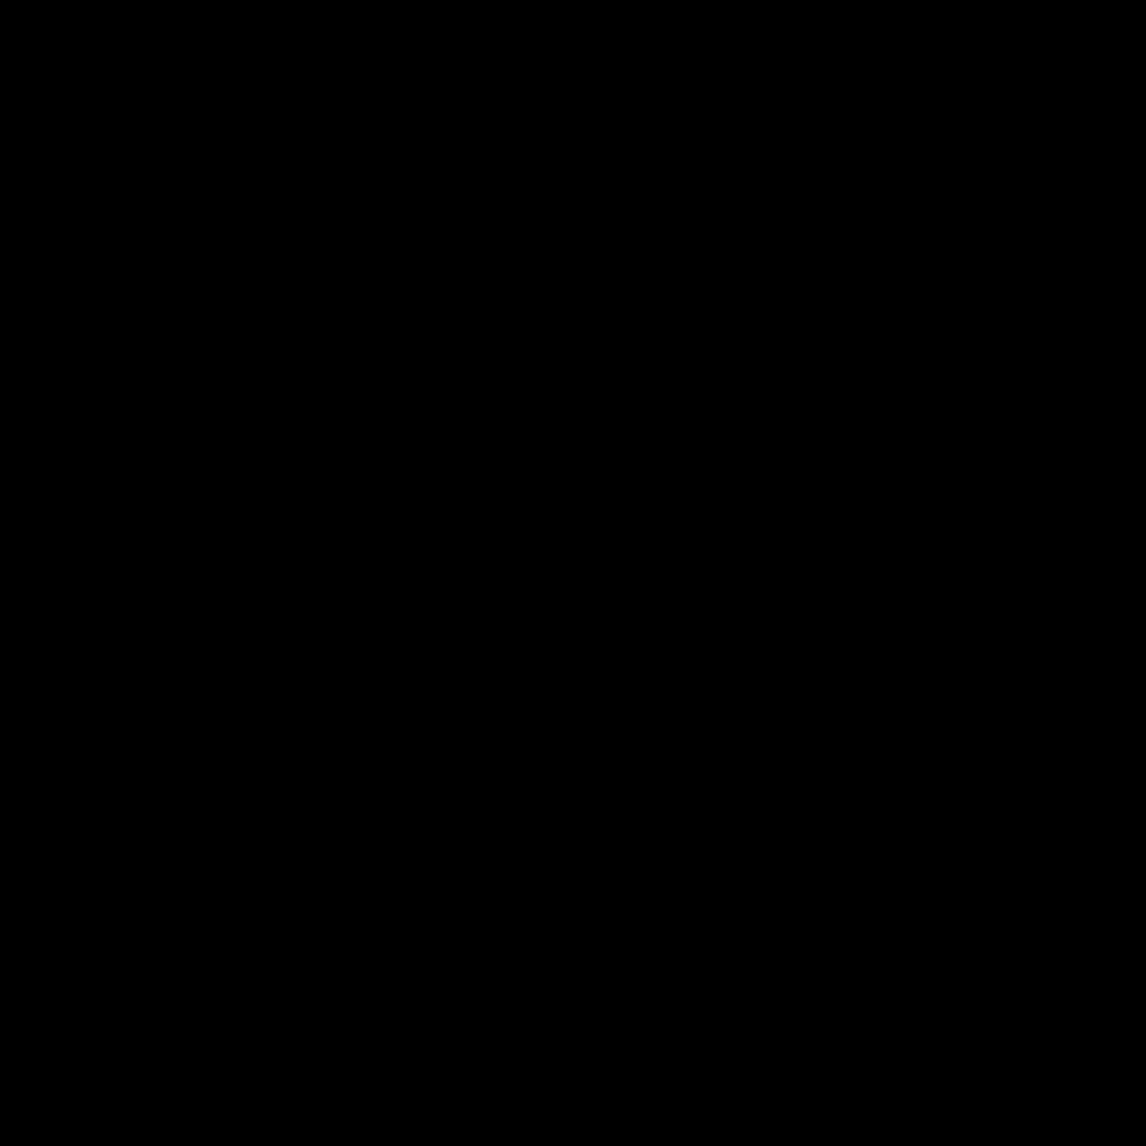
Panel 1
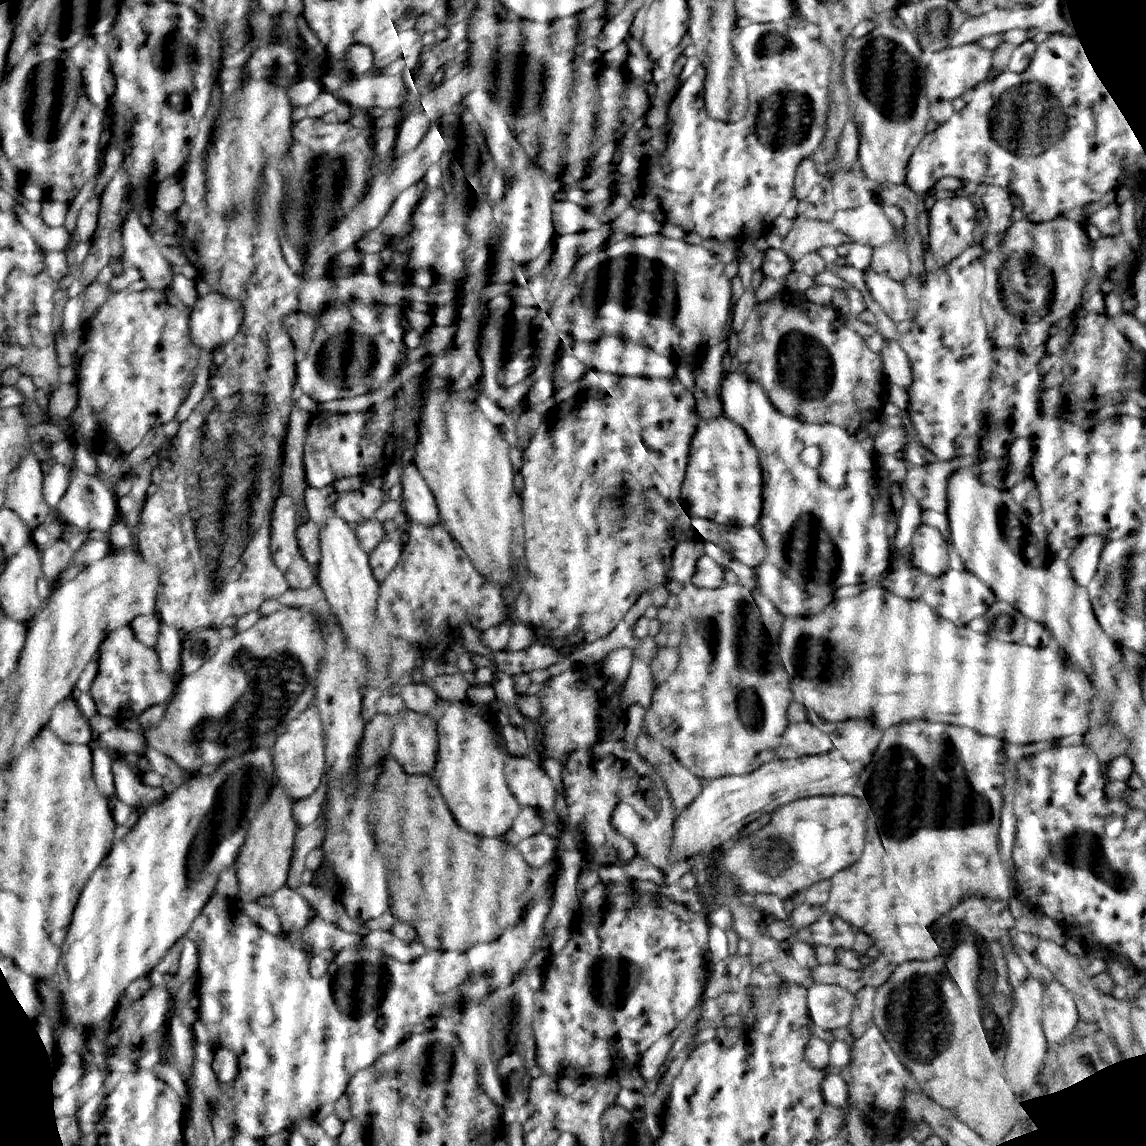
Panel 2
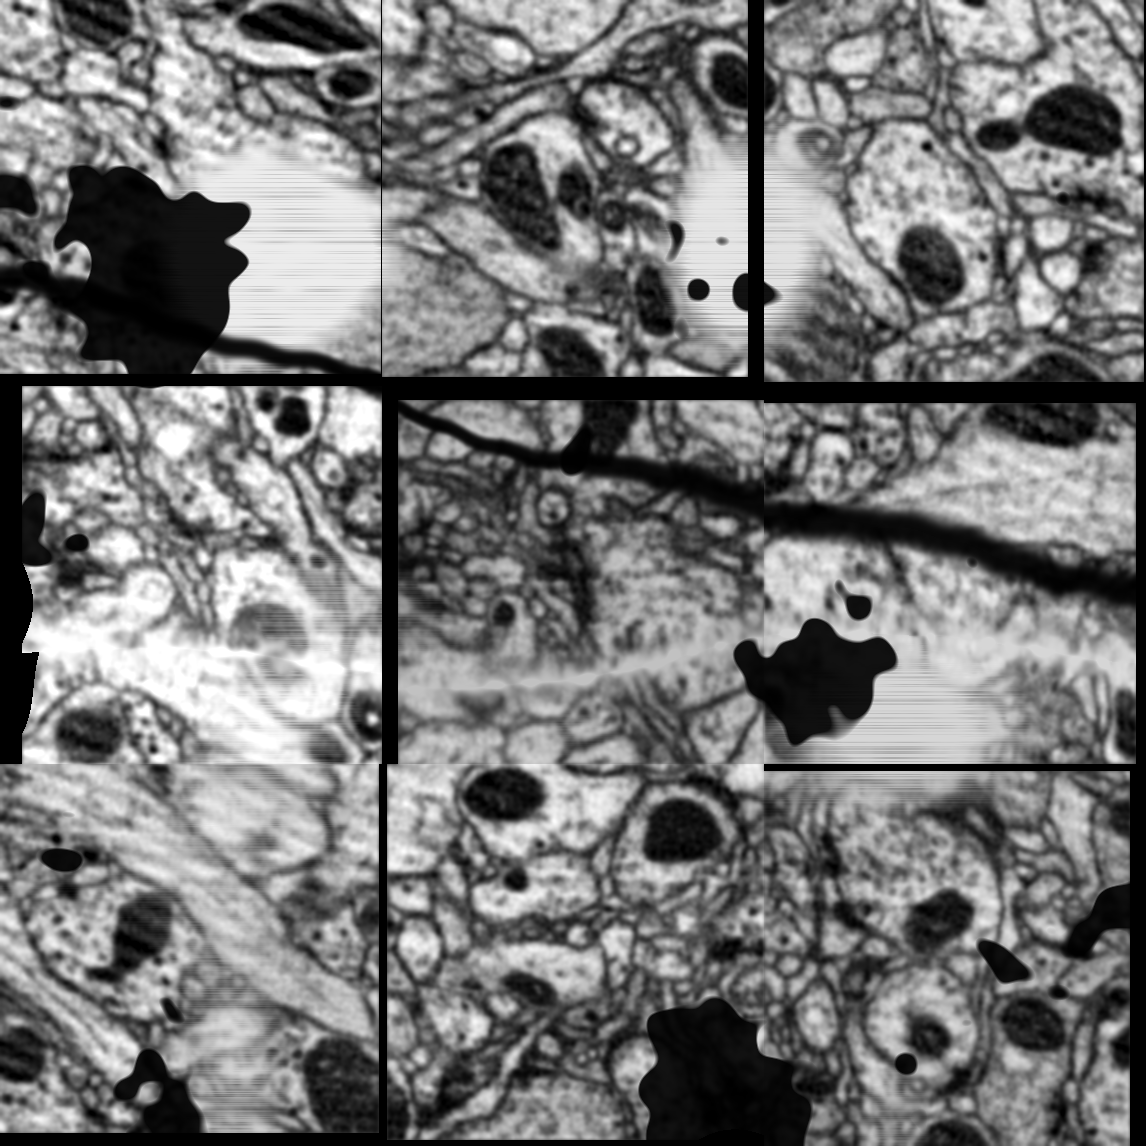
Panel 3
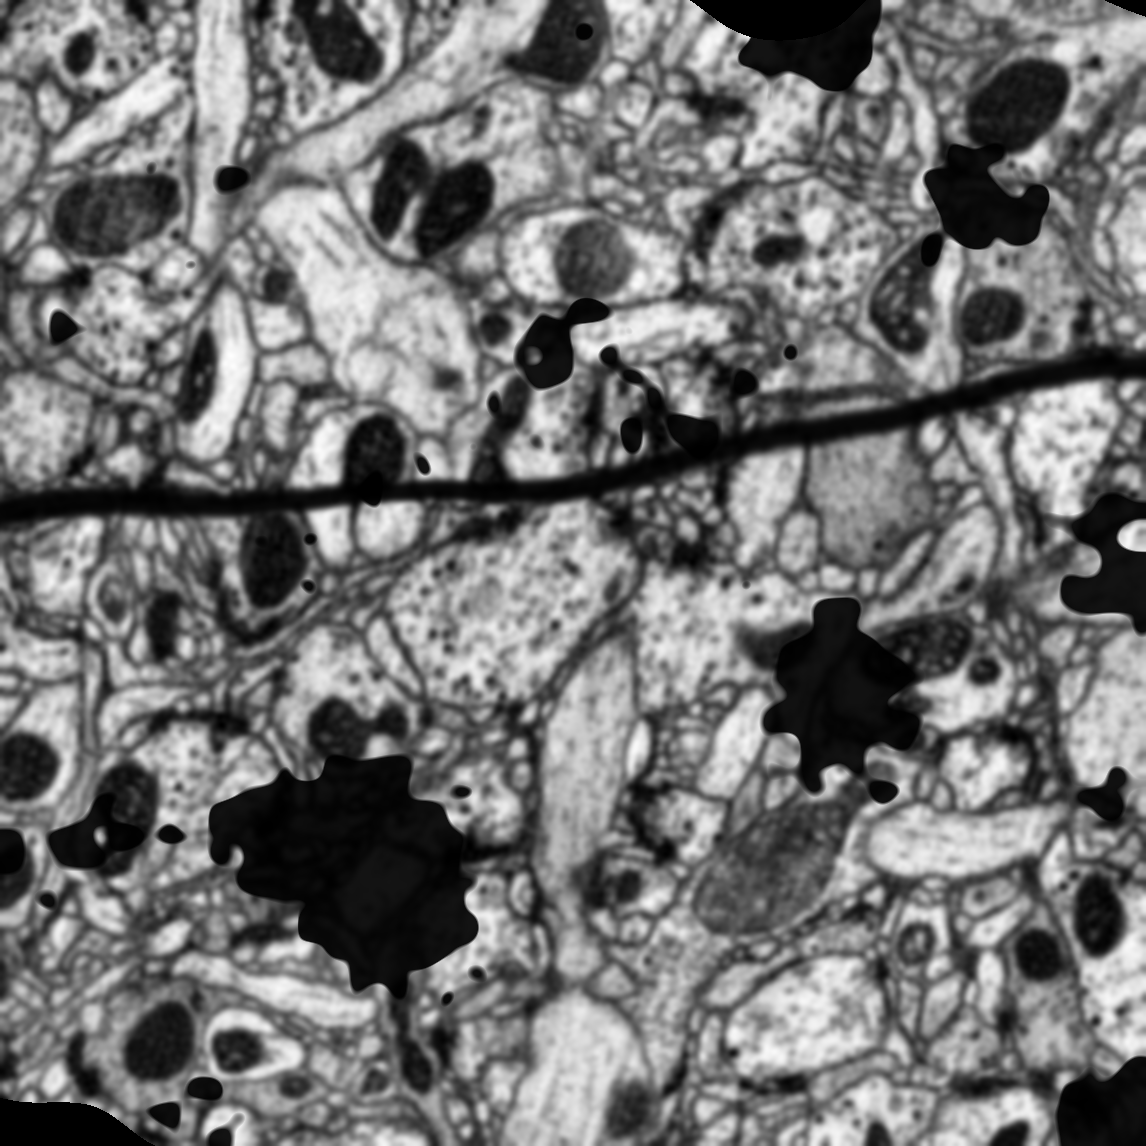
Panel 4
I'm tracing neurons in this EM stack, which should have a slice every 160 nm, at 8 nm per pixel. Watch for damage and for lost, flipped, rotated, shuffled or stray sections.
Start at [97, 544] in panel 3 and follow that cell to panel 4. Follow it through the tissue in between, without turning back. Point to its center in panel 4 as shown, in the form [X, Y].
[717, 153]

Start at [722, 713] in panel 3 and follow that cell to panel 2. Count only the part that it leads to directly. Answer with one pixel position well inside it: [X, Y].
[610, 354]

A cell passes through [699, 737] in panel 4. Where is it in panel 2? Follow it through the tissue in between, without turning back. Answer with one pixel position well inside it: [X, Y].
[356, 507]

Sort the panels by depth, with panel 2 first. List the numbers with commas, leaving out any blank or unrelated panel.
2, 4, 3

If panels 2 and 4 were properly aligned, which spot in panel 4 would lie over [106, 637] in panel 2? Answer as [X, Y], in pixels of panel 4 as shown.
[980, 811]

